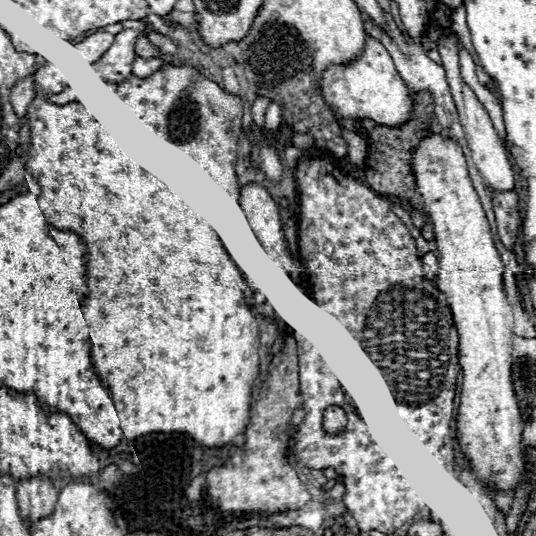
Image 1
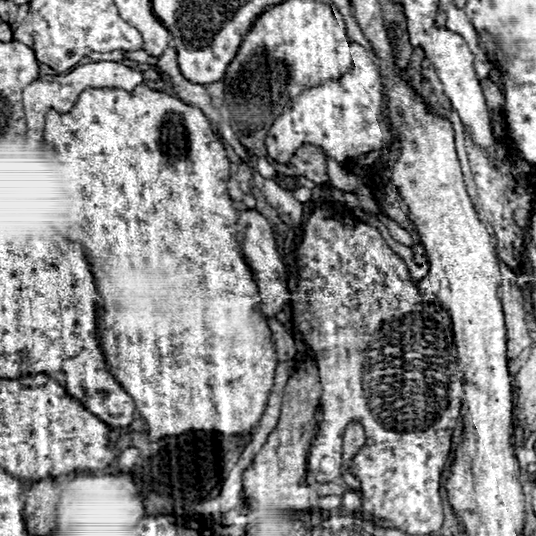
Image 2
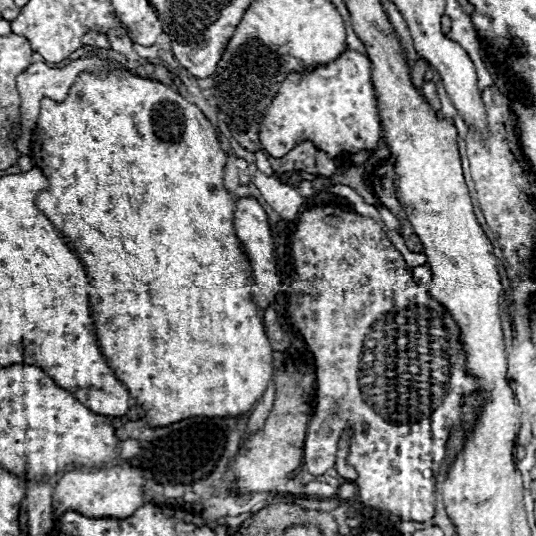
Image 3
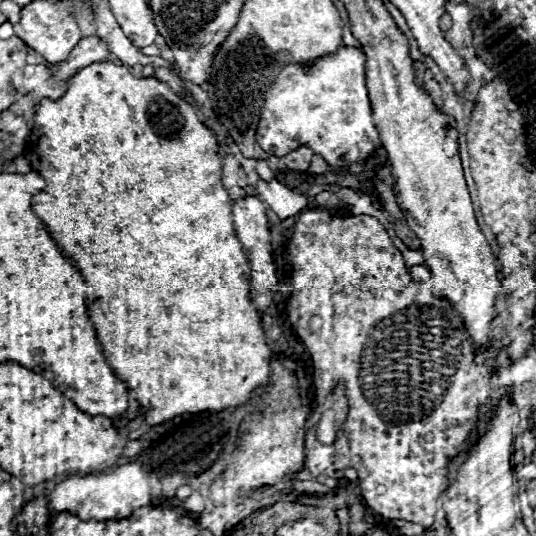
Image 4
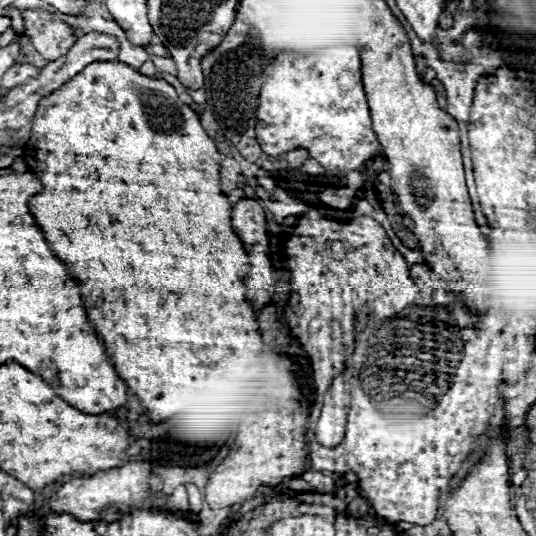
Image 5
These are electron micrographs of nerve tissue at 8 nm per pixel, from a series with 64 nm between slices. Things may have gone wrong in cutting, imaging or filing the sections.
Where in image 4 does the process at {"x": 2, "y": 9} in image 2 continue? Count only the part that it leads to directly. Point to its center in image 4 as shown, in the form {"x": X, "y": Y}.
{"x": 10, "y": 9}

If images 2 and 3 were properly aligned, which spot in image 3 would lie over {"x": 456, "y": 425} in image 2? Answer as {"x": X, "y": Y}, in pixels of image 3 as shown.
{"x": 452, "y": 415}

